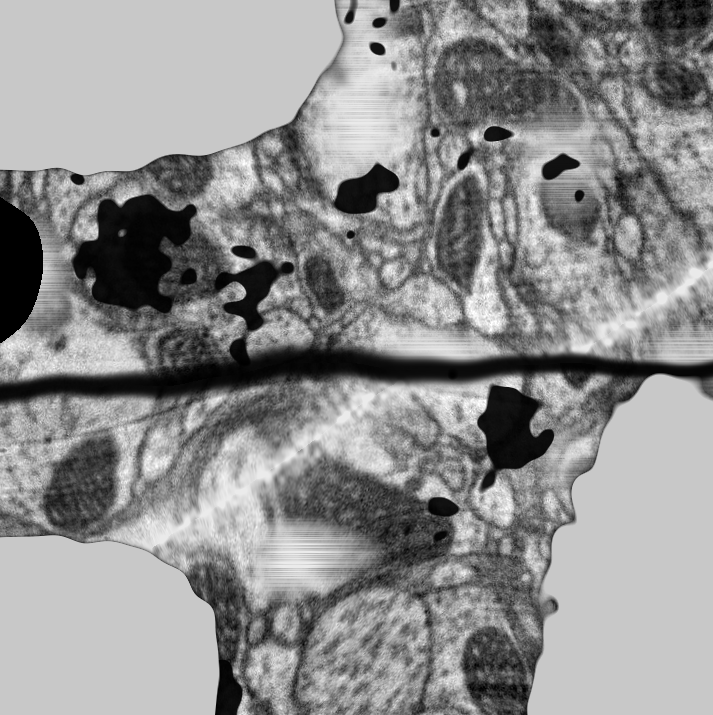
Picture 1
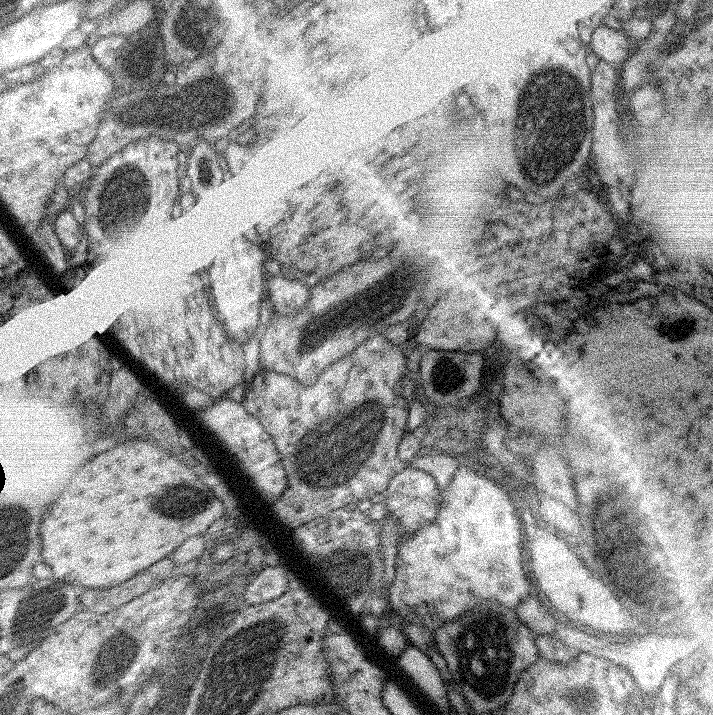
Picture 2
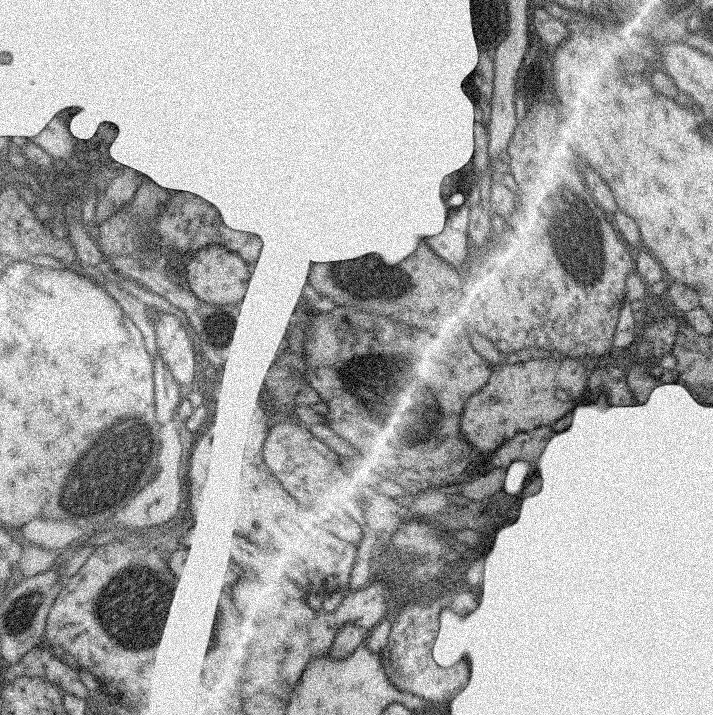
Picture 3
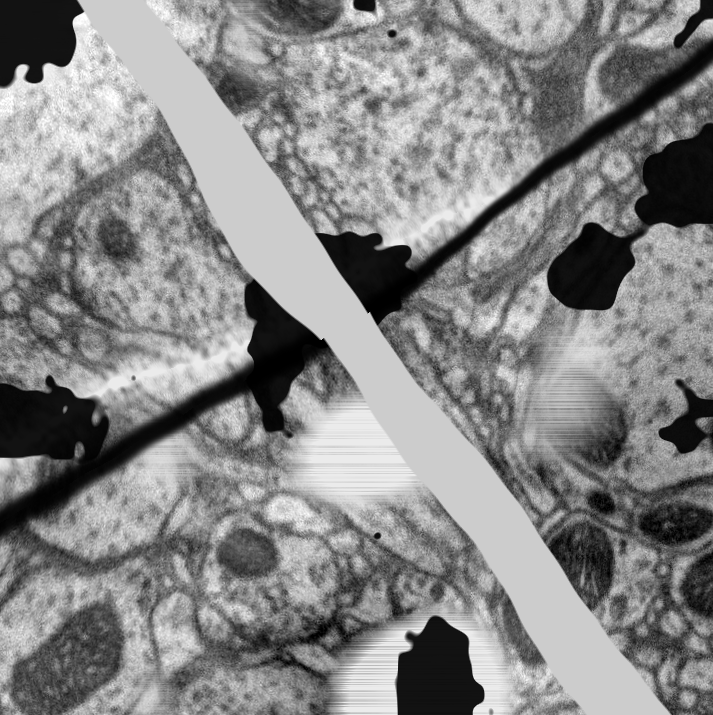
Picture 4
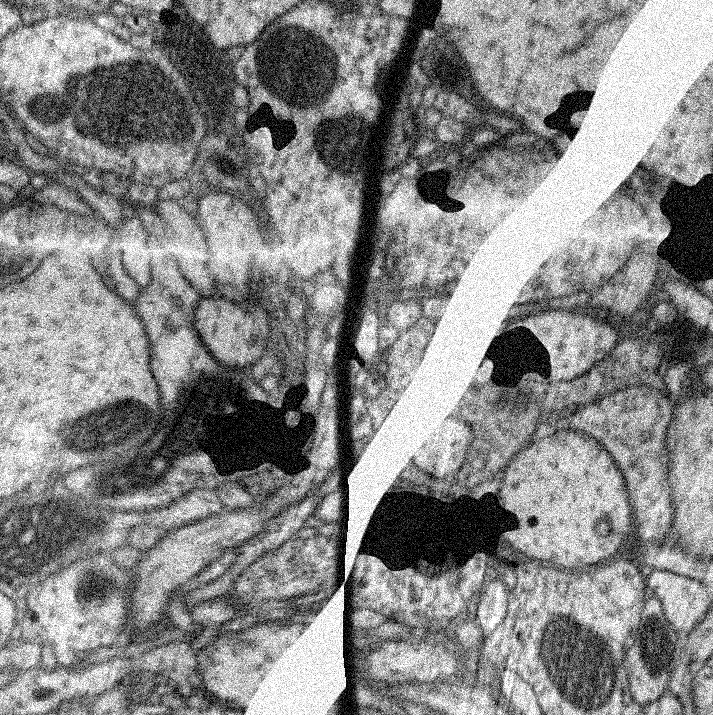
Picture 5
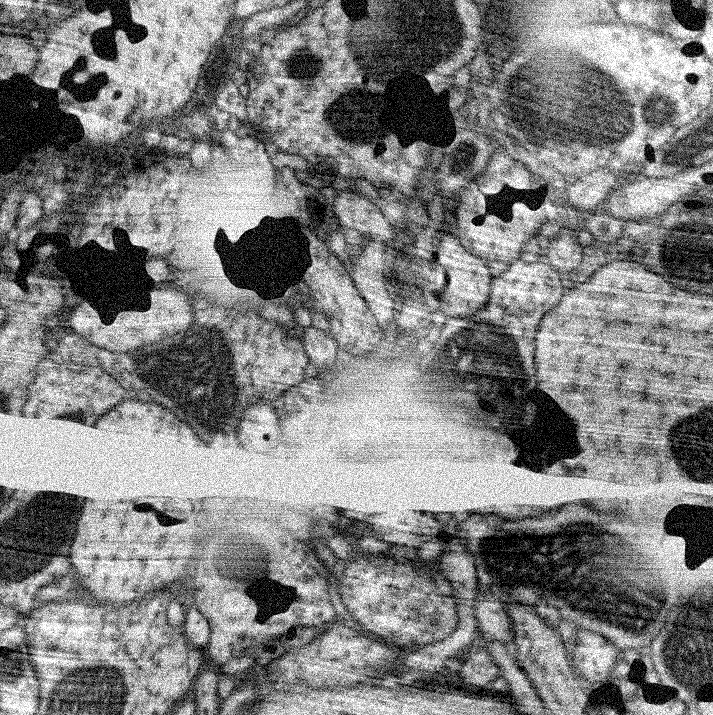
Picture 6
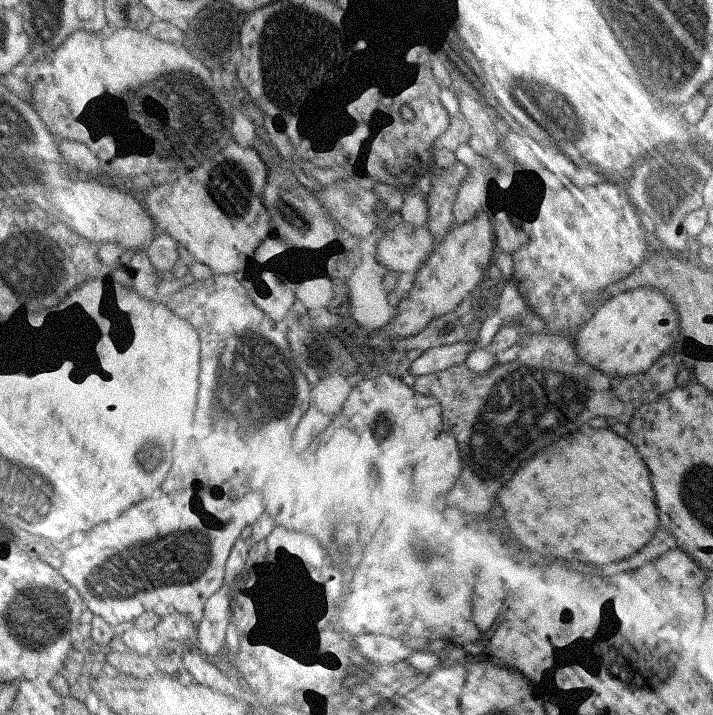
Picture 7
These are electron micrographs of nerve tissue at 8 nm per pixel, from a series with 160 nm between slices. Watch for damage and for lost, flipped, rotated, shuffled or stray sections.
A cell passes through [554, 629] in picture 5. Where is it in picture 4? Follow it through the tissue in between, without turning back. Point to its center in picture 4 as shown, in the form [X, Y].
[63, 661]

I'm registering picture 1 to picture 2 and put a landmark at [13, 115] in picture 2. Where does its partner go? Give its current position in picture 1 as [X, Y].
[663, 110]

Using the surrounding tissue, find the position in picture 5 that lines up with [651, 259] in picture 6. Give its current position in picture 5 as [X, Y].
[43, 258]

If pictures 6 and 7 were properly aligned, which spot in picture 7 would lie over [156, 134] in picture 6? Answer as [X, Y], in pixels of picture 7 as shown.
[564, 161]

